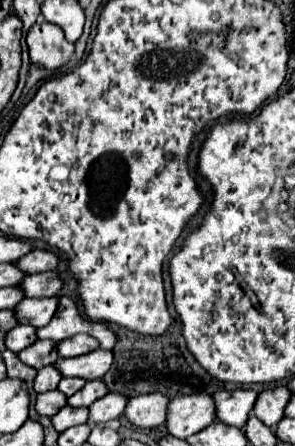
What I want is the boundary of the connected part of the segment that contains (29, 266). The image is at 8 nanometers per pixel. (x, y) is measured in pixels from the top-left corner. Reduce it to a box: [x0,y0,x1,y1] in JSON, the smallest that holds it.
[17,250,59,274]

